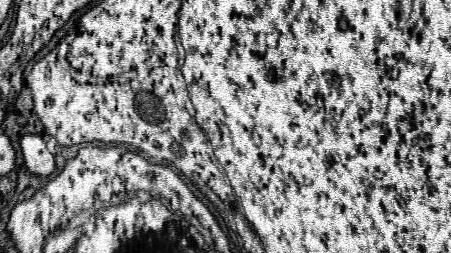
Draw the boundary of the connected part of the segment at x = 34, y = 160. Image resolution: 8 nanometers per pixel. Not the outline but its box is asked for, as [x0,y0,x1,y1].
[20,135,56,175]

